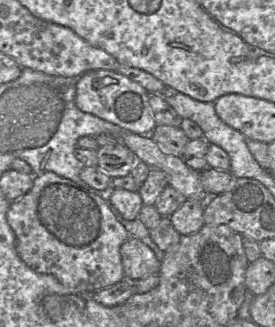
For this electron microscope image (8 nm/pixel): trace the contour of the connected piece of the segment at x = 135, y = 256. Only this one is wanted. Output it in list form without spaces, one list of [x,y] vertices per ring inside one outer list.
[[[133,236],[123,242],[120,255],[125,278],[137,280],[159,271],[161,261],[147,245]]]

